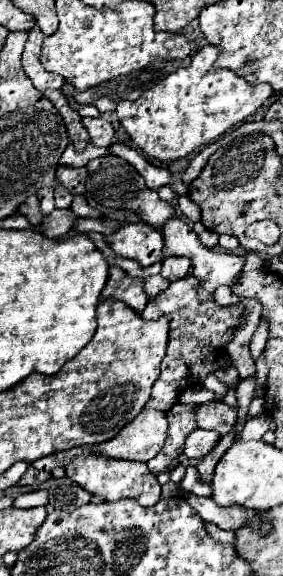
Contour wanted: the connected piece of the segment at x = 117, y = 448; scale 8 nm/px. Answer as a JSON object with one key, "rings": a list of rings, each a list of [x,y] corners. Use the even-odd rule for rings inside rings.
{"rings":[[[144,409],[128,427],[110,441],[94,445],[96,455],[130,461],[150,461],[166,441],[168,421],[166,415],[156,409]]]}

